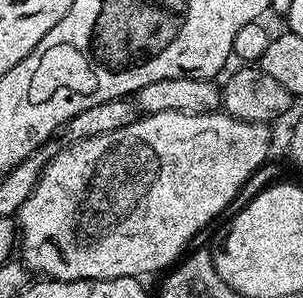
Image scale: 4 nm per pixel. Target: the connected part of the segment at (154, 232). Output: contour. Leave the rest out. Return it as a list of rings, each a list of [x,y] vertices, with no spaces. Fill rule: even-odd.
[[[181,111],[145,114],[127,123],[122,129],[102,133],[94,137],[77,139],[68,151],[60,151],[44,164],[36,187],[26,197],[18,212],[18,259],[29,272],[49,279],[117,279],[118,277],[145,277],[151,271],[163,272],[171,268],[185,254],[184,246],[228,207],[228,202],[240,191],[240,186],[264,163],[269,154],[269,128],[263,123],[251,123],[236,119],[227,113],[191,115]]]

